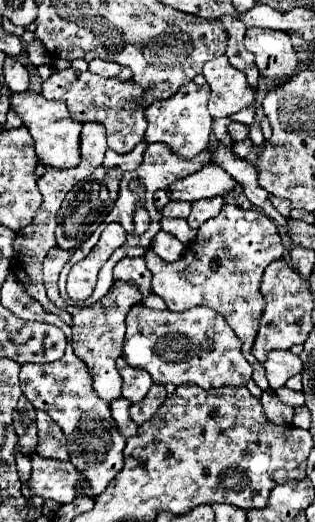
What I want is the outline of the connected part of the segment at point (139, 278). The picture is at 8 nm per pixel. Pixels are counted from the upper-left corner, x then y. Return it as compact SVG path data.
M128 257L124 261L120 261L116 265L114 271L114 279L124 279L124 281L132 281L140 287L142 295L146 297L152 289L150 289L150 281L152 281L152 273L148 271L144 259L140 257Z

